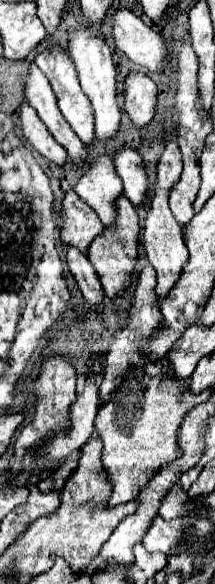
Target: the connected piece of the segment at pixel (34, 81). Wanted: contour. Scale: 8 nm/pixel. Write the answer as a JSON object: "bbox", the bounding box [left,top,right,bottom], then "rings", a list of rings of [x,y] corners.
{"bbox":[25,63,87,165],"rings":[[[35,63],[31,65],[31,73],[27,79],[27,87],[25,87],[25,97],[27,97],[27,103],[37,111],[39,119],[47,125],[51,135],[67,149],[71,163],[79,165],[81,161],[85,161],[85,157],[87,157],[85,145],[71,131],[69,123],[63,119],[63,115],[57,107],[53,89],[49,85],[49,79],[43,75],[43,71],[39,71],[39,67]]]}

